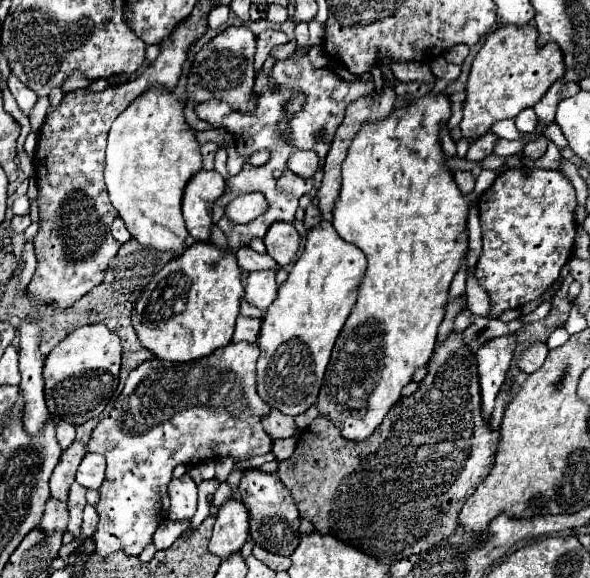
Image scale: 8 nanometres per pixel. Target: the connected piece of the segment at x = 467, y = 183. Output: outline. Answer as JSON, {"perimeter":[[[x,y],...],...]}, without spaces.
{"perimeter":[[[455,170],[455,172],[453,172],[453,176],[455,176],[455,182],[457,182],[457,186],[459,186],[459,190],[461,190],[463,194],[473,192],[473,188],[475,188],[475,180],[477,180],[477,178],[475,178],[471,172]]]}

